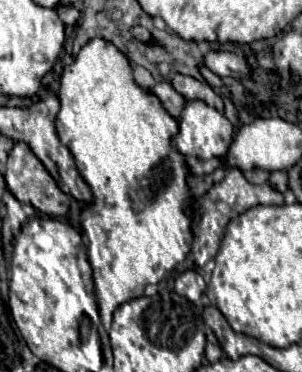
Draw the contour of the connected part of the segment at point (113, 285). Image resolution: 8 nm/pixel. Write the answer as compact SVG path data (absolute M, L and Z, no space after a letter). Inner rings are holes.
M90 40L72 66L64 68L58 98L57 134L62 144L70 148L78 172L92 190L92 206L84 206L80 218L82 230L88 236L88 260L100 310L100 338L108 348L106 330L110 328L112 312L118 304L142 296L148 284L158 284L164 274L180 264L190 252L192 220L184 214L184 204L190 198L186 186L188 164L172 144L172 138L178 132L178 122L162 108L154 94L134 82L130 62L118 48L114 48L114 44L106 40Z

